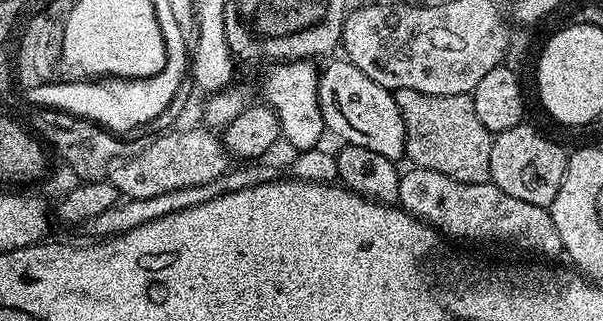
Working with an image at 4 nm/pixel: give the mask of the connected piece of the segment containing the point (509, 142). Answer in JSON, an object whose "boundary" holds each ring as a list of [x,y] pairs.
{"boundary":[[[523,124],[508,128],[493,135],[490,181],[496,184],[496,188],[500,188],[500,192],[516,196],[516,200],[549,208],[556,200],[556,192],[560,192],[567,157],[567,151],[562,151],[552,139],[545,138],[534,126]]]}

